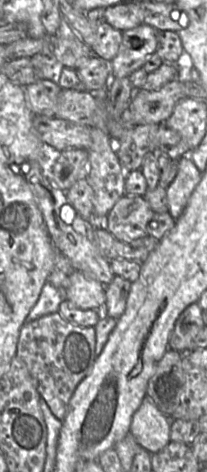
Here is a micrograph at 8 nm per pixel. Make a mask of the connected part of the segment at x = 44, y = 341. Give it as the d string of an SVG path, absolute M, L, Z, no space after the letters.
M54 312L21 327L16 356L25 362L31 376L37 381L37 390L57 419L63 422L69 401L83 378L91 371L95 354L95 328L67 321Z

